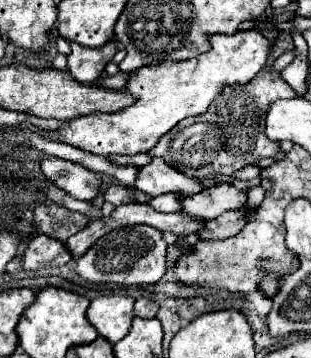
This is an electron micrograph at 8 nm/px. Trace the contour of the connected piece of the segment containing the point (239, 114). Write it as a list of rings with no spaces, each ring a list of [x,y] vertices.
[[[279,30],[279,36],[269,50],[267,66],[259,72],[259,76],[255,76],[255,80],[227,86],[203,116],[181,120],[175,128],[171,128],[171,132],[167,132],[167,136],[161,136],[155,148],[151,148],[149,156],[159,156],[175,170],[195,176],[197,180],[221,174],[231,176],[249,164],[257,164],[261,158],[273,158],[279,152],[279,142],[273,142],[265,136],[267,110],[275,100],[289,98],[289,86],[281,74],[273,70],[273,62],[291,50],[291,34],[287,30]]]

